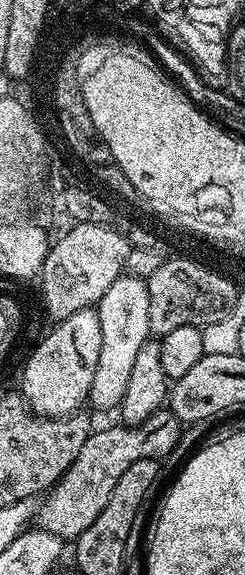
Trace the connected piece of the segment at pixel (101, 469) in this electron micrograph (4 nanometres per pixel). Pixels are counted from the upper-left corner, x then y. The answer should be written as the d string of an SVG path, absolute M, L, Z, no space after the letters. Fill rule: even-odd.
M171 409L155 411L145 423L136 427L115 426L105 431L93 430L70 469L43 496L44 503L42 499L35 517L39 530L54 533L65 541L75 541L79 535L86 533L86 529L90 529L90 525L94 525L98 513L106 509L106 501L110 501L110 493L114 493L118 477L122 477L122 473L126 473L126 469L139 459L171 456L182 430L180 419Z

